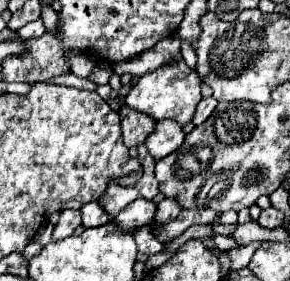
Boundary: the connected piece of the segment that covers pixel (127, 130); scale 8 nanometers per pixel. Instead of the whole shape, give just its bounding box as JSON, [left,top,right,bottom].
[118,106,156,148]

